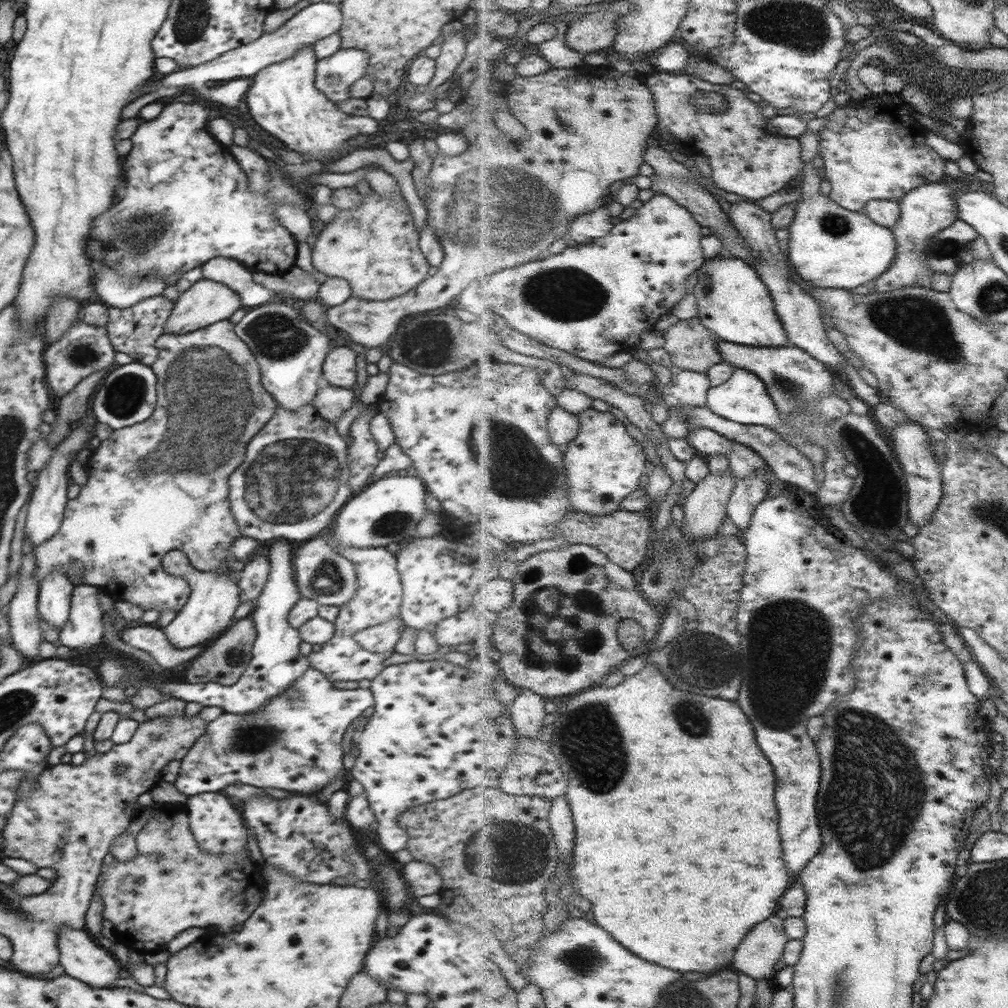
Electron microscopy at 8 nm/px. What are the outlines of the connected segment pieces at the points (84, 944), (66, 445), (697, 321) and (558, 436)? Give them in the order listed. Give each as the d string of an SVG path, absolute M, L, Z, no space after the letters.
M62 928L58 932L58 951L66 974L95 989L115 988L120 972L118 962L85 929Z
M79 425L76 429L69 431L64 438L64 442L56 445L51 450L51 460L48 464L44 464L44 468L38 471L38 476L34 481L33 490L31 492L28 503L28 516L25 522L25 533L30 544L33 547L40 546L42 542L49 540L61 528L62 516L65 516L67 509L67 490L70 485L69 466L72 454L80 452L82 448L86 448L89 442L90 432L84 425Z
M698 316L681 320L664 334L665 347L670 351L676 367L700 373L726 361L722 356L720 336L708 328Z
M558 405L550 415L550 436L568 452L570 443L580 434L582 423L579 415Z

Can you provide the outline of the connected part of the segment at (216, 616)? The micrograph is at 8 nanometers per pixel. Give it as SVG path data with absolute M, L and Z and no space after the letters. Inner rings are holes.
M170 550L162 556L162 567L170 575L184 577L190 585L190 596L180 612L162 628L170 644L178 651L190 646L203 645L218 638L234 622L234 613L240 603L239 578L233 572L200 572L196 570L182 550Z

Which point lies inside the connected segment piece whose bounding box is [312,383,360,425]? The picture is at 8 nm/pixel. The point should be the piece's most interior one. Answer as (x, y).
(331, 402)

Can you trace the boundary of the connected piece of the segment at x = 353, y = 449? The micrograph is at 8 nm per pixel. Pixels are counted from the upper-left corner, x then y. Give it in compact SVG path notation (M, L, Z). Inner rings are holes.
M378 402L368 405L368 409L358 414L350 425L348 442L348 467L350 478L348 483L352 487L352 495L358 494L371 481L373 470L379 463L378 445L374 435L370 434L370 420L378 414Z

